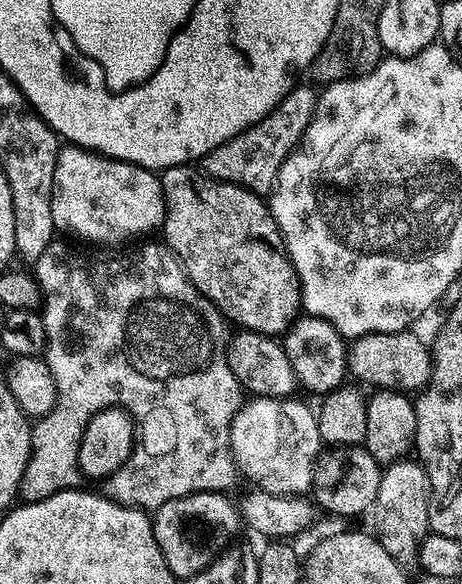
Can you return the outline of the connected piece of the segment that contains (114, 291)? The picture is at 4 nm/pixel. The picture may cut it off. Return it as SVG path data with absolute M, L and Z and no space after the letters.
M56 238L46 250L34 261L34 277L40 284L43 292L42 315L44 318L44 329L46 330L46 347L42 353L50 374L54 378L56 387L56 401L54 406L39 417L32 424L32 457L26 462L26 470L22 474L20 491L18 493L21 501L33 504L39 500L50 498L59 492L67 492L75 489L76 476L78 477L77 460L79 458L79 443L82 442L83 432L87 428L92 416L99 414L106 408L117 406L124 409L130 415L135 425L135 444L128 460L115 473L106 480L106 495L109 500L118 504L125 504L127 508L143 508L155 510L162 507L166 502L174 498L189 496L195 492L218 492L223 493L238 477L238 469L233 461L232 453L228 447L230 442L230 430L232 420L236 417L236 411L242 403L242 389L239 380L230 370L228 365L228 353L226 351L226 335L224 336L225 317L221 316L216 305L211 304L205 296L188 280L184 267L172 253L171 248L163 243L144 244L125 256L87 256L68 244L63 244L63 239Z

